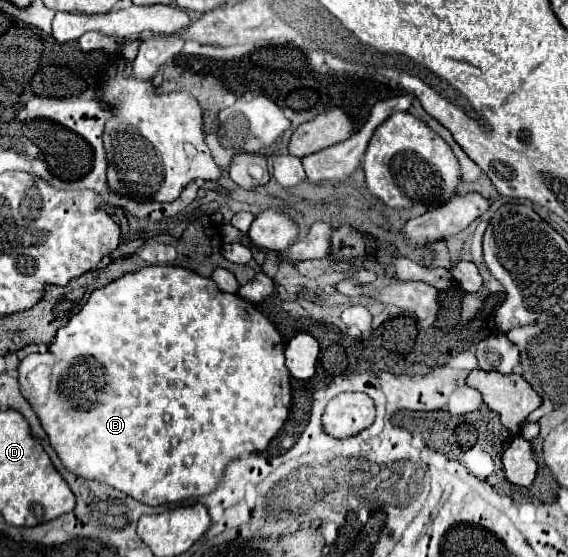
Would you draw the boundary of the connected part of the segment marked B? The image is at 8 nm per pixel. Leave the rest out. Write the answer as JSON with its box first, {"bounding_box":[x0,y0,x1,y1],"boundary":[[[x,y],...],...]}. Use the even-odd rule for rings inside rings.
{"bounding_box":[18,267,292,505],"boundary":[[[144,267],[94,291],[80,309],[80,313],[76,313],[64,327],[56,331],[56,337],[46,353],[32,353],[20,363],[18,381],[22,395],[34,407],[44,431],[48,433],[52,449],[58,453],[68,471],[84,479],[110,485],[140,503],[166,505],[210,493],[212,489],[216,489],[226,465],[234,457],[252,451],[264,451],[270,439],[280,431],[288,417],[292,391],[290,373],[284,365],[284,345],[286,343],[276,327],[252,303],[244,301],[238,295],[218,291],[212,279],[200,277],[198,273],[182,267]],[[34,371],[38,375],[36,383],[28,379],[28,375]]]}

